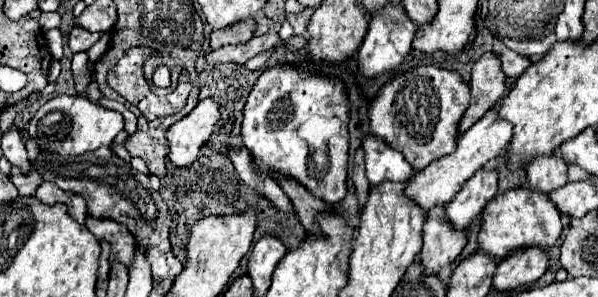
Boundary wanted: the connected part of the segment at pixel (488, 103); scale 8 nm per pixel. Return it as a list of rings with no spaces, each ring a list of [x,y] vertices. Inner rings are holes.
[[[486,52],[478,62],[474,62],[470,78],[472,100],[462,116],[460,134],[464,134],[472,124],[476,124],[508,92],[506,78],[508,76],[502,72],[500,54]]]

